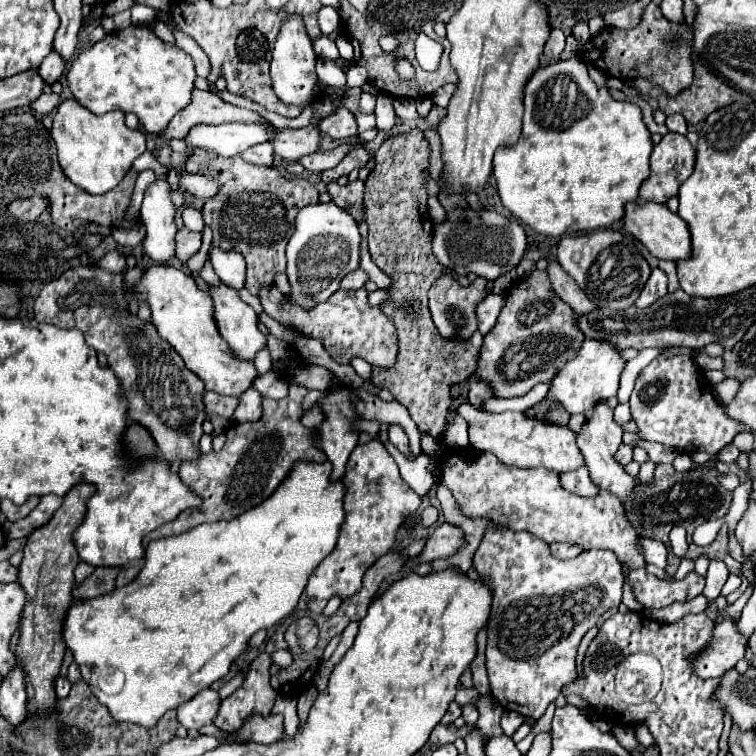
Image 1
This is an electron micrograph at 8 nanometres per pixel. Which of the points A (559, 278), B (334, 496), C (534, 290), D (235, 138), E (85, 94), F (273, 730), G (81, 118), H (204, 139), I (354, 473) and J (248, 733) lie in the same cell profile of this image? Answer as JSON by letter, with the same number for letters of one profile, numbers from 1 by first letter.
{"A":1,"B":2,"C":3,"D":4,"E":5,"F":6,"G":7,"H":4,"I":8,"J":6}

